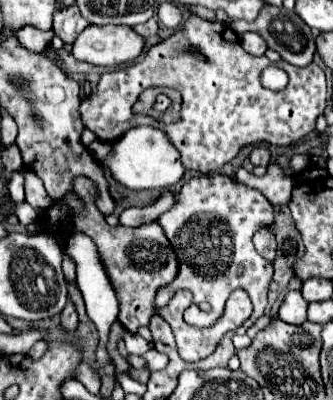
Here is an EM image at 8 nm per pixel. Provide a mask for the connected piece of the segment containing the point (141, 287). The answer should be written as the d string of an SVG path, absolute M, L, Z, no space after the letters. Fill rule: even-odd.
M77 177L73 181L73 191L81 197L83 201L83 211L75 211L67 201L57 199L53 201L51 207L57 207L61 211L59 221L53 219L53 215L49 215L51 219L51 229L65 229L71 227L73 231L81 231L85 235L89 235L99 251L99 257L103 261L103 267L109 275L109 281L113 285L113 289L117 291L117 301L119 301L119 323L135 333L139 325L147 325L151 315L155 313L153 307L153 297L155 291L167 283L173 281L175 273L177 273L177 259L175 253L171 251L167 237L163 233L163 229L159 227L159 223L147 223L141 227L111 227L105 223L105 215L101 211L97 211L95 205L95 197L97 197L97 185L91 179L85 177Z

